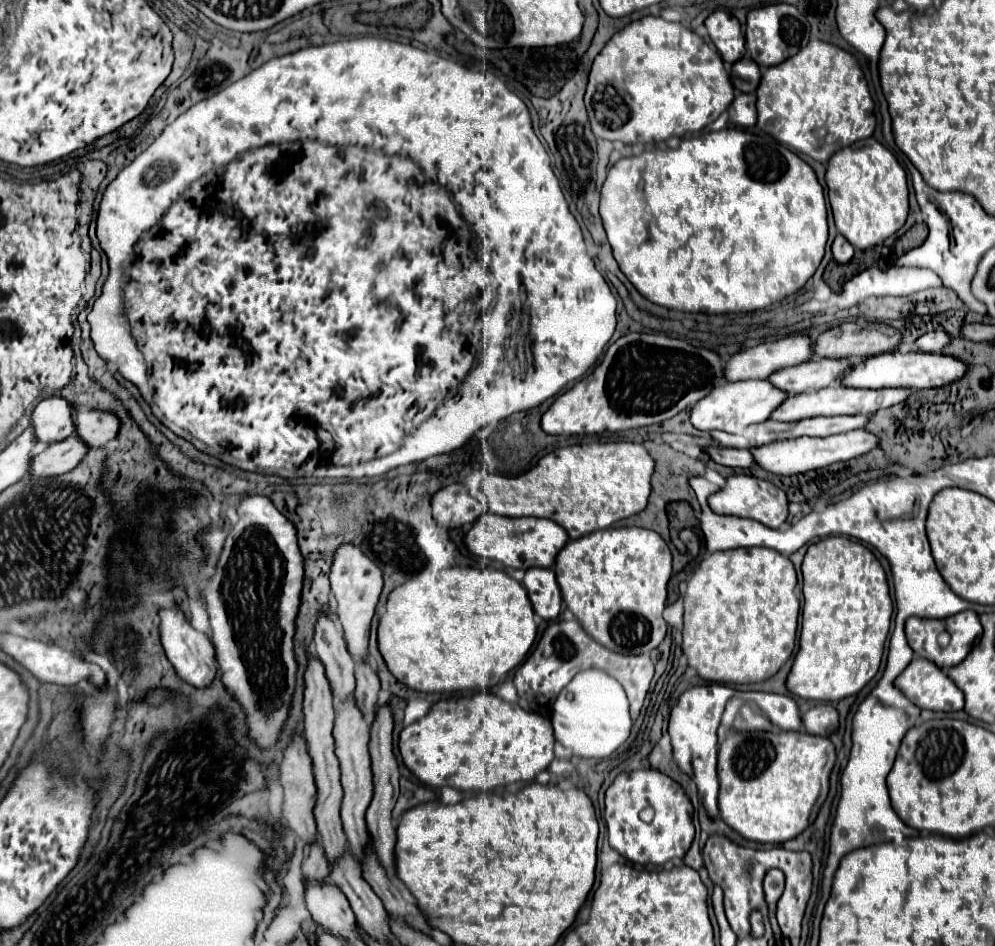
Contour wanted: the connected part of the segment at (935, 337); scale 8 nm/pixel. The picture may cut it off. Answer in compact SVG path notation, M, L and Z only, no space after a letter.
M932 331L932 333L926 333L922 335L916 345L920 347L920 351L930 351L930 353L938 353L942 351L954 337L946 331Z

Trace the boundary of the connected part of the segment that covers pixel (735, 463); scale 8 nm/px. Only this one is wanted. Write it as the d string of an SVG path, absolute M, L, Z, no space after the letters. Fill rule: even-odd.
M716 445L716 447L708 447L706 451L710 453L710 457L712 457L716 463L726 465L726 467L740 467L740 469L756 467L754 455L750 455L748 449L730 449L730 447Z

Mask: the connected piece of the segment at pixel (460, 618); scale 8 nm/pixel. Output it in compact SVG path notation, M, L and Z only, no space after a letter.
M450 567L402 583L390 593L382 625L378 625L378 649L388 669L400 683L422 693L489 690L524 663L534 639L534 611L524 587L504 571L488 567Z

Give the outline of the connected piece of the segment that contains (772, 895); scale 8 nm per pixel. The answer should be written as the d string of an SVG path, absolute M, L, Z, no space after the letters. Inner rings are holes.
M770 869L764 879L764 893L766 893L766 901L770 903L770 907L776 905L782 891L784 891L784 873L780 869Z

